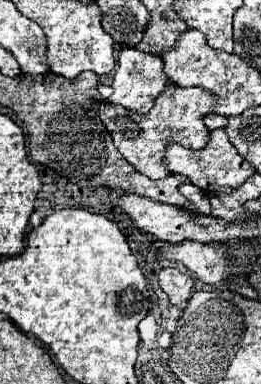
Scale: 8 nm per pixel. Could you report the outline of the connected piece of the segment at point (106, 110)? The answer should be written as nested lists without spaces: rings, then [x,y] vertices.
[[[169,87],[165,93],[159,95],[153,109],[145,115],[127,111],[123,107],[103,103],[99,107],[99,117],[107,125],[107,131],[111,133],[115,147],[121,151],[121,155],[143,175],[149,179],[163,179],[171,171],[167,171],[167,165],[163,165],[163,155],[167,143],[179,143],[187,149],[203,149],[209,139],[209,131],[203,123],[203,117],[213,111],[215,99],[211,99],[209,91],[203,91],[199,87]]]

